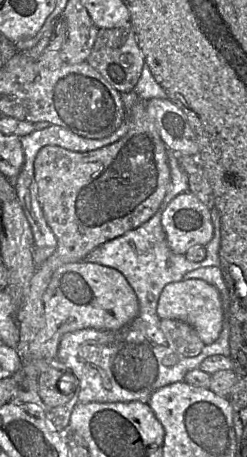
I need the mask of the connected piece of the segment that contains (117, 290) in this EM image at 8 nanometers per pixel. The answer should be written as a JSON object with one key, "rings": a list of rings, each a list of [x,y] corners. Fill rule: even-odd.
{"rings":[[[82,260],[58,268],[44,293],[45,325],[28,346],[29,359],[53,360],[62,337],[86,328],[120,330],[139,312],[139,301],[126,277],[117,269]]]}

